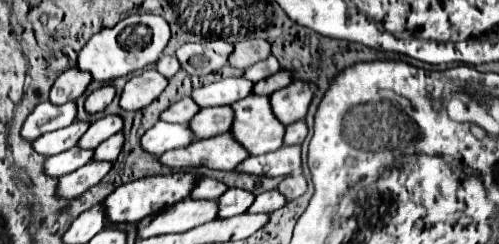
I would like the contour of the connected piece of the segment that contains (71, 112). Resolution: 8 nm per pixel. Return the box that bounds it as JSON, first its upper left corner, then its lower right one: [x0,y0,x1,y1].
[22,101,78,139]

